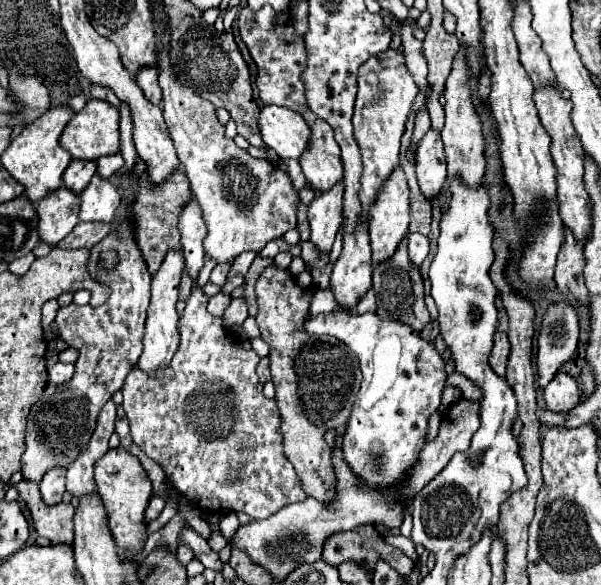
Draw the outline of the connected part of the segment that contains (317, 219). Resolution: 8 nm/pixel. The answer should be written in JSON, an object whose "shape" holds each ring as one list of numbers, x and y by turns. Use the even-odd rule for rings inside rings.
{"shape":[[337,182,331,190,321,192,309,206,311,242,321,250,329,252,333,240,341,228,341,202,343,202,343,182]]}

